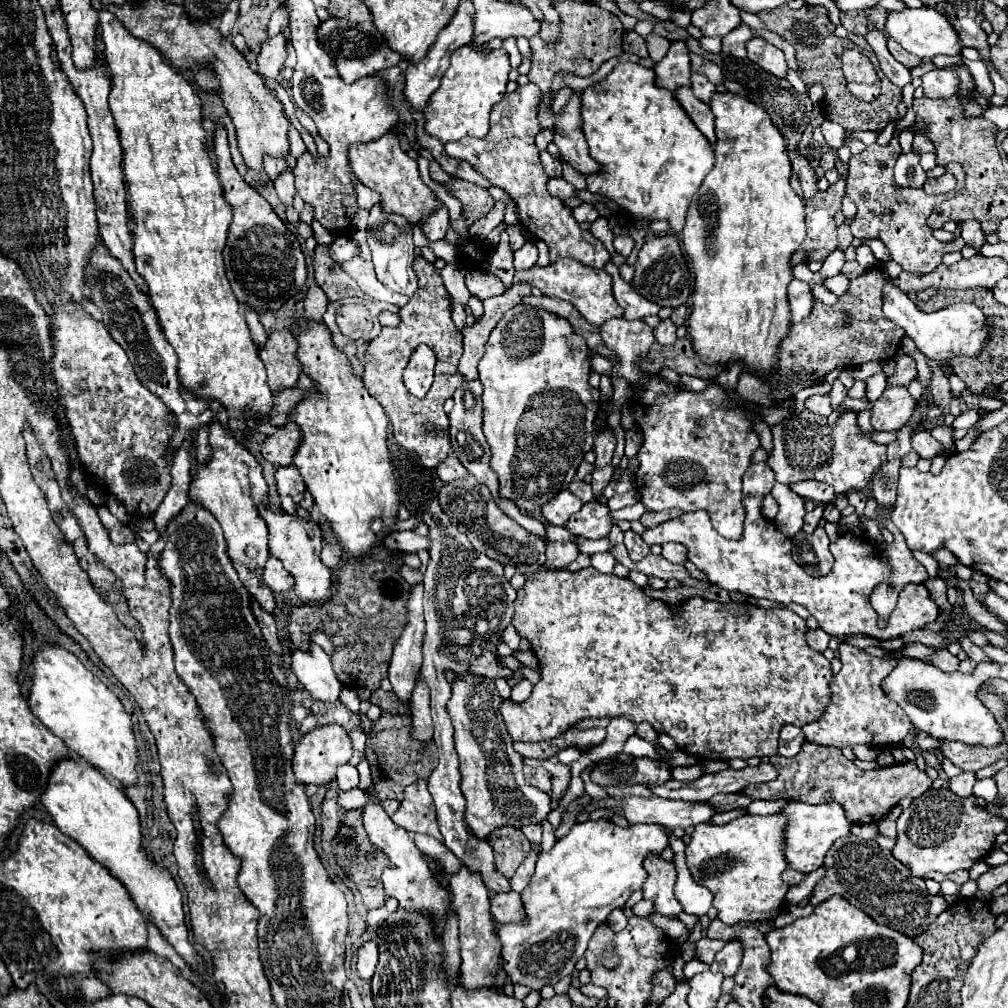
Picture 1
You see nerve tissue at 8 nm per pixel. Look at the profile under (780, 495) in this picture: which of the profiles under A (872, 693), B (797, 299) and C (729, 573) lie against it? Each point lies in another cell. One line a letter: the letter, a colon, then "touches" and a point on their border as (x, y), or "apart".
A: apart
B: apart
C: touches (780, 531)

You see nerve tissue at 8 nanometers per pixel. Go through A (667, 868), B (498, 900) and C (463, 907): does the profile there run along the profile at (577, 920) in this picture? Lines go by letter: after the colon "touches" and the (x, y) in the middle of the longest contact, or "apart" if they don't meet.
A: touches (645, 869)
B: touches (523, 912)
C: touches (500, 950)

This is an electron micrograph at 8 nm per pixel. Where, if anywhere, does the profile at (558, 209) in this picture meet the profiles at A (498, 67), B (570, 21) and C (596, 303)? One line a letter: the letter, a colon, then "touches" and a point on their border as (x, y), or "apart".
A: touches (488, 128)
B: touches (537, 86)
C: touches (577, 261)

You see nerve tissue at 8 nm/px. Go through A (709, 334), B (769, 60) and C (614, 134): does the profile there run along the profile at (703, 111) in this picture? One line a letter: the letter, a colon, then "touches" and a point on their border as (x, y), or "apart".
A: touches (713, 123)
B: apart
C: touches (691, 119)

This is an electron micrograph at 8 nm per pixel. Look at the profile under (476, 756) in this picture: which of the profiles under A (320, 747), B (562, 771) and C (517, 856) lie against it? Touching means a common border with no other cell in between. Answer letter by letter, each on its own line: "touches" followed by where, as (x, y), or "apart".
A: apart
B: touches (551, 802)
C: touches (502, 826)

